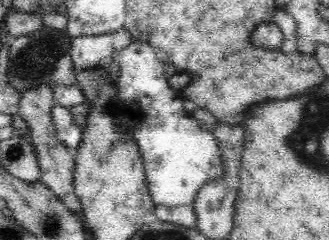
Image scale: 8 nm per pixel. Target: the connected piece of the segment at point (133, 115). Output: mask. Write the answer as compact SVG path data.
M131 42L128 46L118 50L111 57L119 66L118 76L114 87L118 98L108 104L110 114L118 129L124 129L124 135L134 139L145 168L145 179L149 193L155 207L174 208L194 204L198 191L207 182L216 183L225 175L225 156L221 151L219 140L210 128L196 119L184 108L183 91L174 90L169 78L164 75L164 62L156 57L151 45L143 42Z

